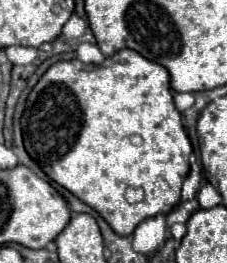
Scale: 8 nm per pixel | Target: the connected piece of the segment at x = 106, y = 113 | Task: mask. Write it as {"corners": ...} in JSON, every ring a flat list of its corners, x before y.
{"corners":[[117,51,101,65,87,65,79,59,57,61,31,89,21,127,31,159,49,179,93,207,117,235,131,235,143,219,167,215,181,201,181,185,189,175,189,157,193,151,191,141,183,129,181,113,173,103,167,69,137,51]]}

